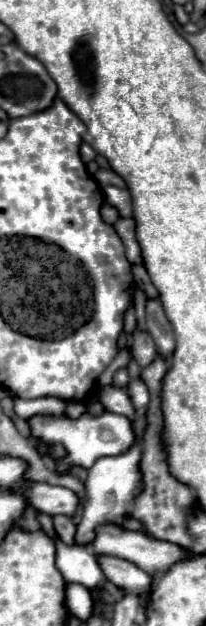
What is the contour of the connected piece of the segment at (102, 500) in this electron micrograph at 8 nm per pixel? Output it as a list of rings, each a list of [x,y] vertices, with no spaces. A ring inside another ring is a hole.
[[[135,442],[127,452],[113,456],[113,458],[99,458],[95,466],[89,470],[87,480],[85,480],[85,508],[83,508],[83,518],[77,524],[75,532],[75,544],[77,546],[89,546],[93,540],[93,530],[99,524],[121,524],[123,518],[127,516],[127,510],[133,502],[133,498],[141,492],[141,472],[137,468],[141,458],[141,444]]]

